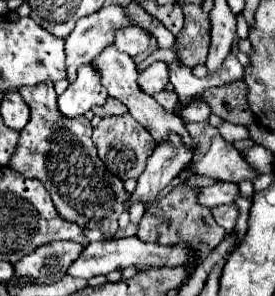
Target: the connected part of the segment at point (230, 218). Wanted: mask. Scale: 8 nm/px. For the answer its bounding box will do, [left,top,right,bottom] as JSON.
[213,205,239,233]

